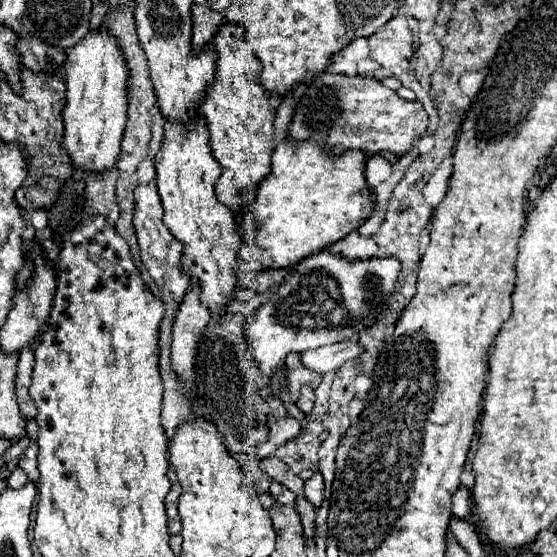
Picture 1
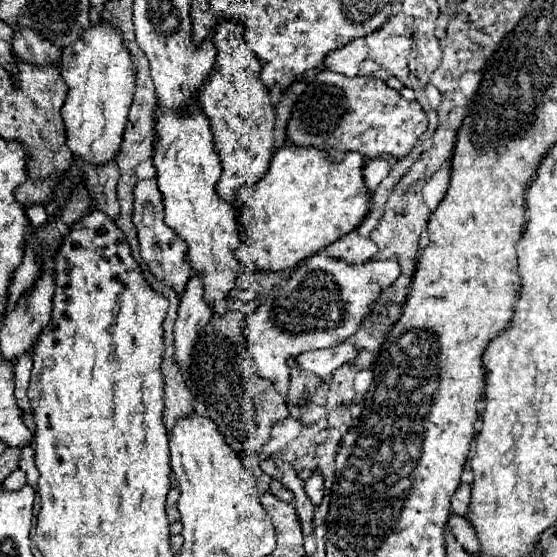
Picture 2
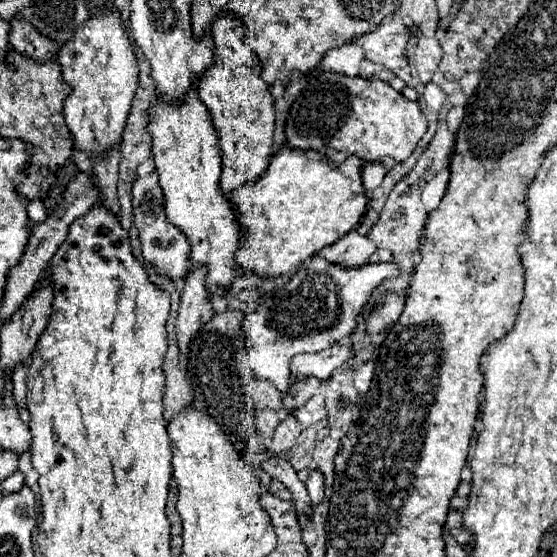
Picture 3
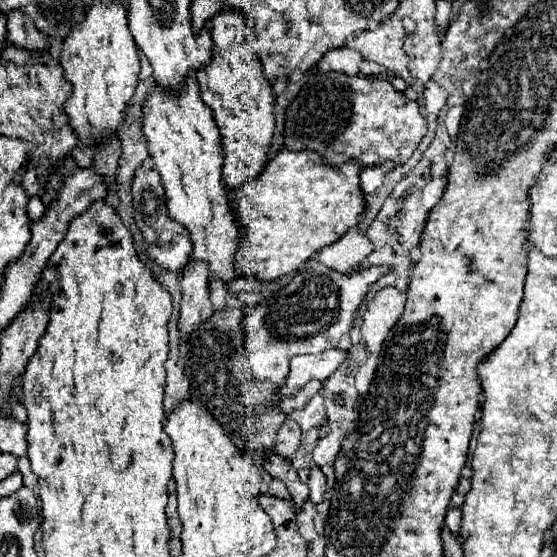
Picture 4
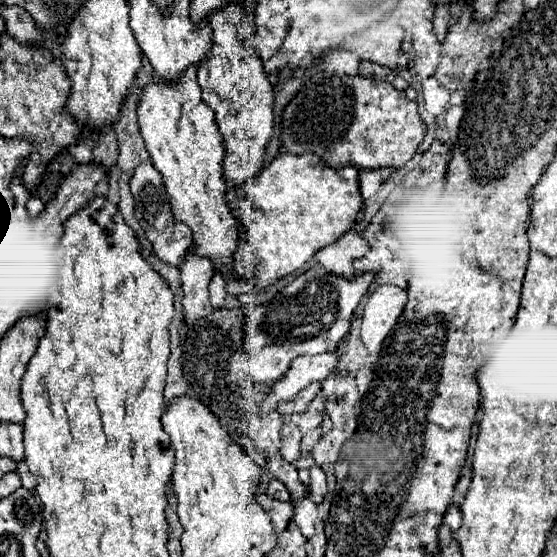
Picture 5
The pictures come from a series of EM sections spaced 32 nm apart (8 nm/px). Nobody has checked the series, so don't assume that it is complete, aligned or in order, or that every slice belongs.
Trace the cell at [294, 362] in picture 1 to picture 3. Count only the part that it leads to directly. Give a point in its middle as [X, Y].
[298, 396]

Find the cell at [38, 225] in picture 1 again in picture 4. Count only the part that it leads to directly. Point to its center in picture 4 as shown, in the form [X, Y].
[36, 209]

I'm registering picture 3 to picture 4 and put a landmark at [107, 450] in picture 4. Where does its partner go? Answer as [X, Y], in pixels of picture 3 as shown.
[107, 450]

